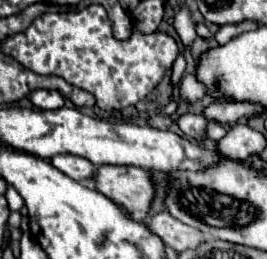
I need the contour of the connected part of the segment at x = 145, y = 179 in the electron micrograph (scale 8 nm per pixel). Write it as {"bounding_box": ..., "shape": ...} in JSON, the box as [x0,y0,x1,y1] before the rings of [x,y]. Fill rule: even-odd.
{"bounding_box":[93,164,153,222],"shape":[[[103,164],[93,176],[95,190],[121,206],[133,220],[143,222],[153,198],[151,174],[137,166]]]}

